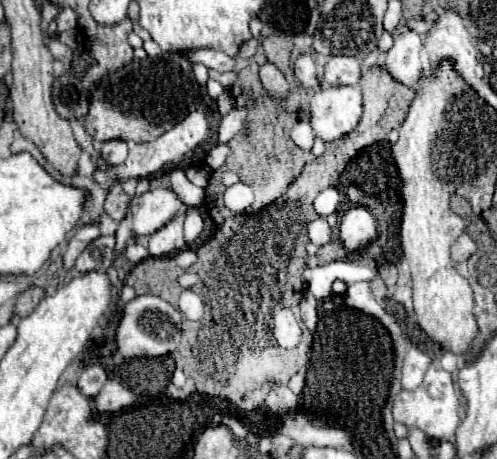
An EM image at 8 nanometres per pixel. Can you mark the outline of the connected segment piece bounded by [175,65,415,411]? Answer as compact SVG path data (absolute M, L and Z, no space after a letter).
M371 67L361 77L363 89L363 117L357 128L351 133L337 139L327 147L323 155L309 161L299 177L287 187L283 197L279 197L269 207L251 213L251 215L235 215L233 219L225 219L225 223L215 231L215 235L199 247L199 277L201 277L201 297L207 305L207 315L201 321L183 319L183 333L179 353L175 353L175 363L187 377L191 377L197 385L199 393L208 396L229 399L235 407L243 411L257 409L265 403L265 397L275 383L277 369L277 385L287 385L289 377L297 373L305 365L305 339L309 347L307 329L299 317L299 301L303 297L301 271L305 267L305 243L307 243L307 225L317 217L313 209L313 199L319 191L329 185L335 185L339 175L352 157L356 157L362 149L378 143L387 137L392 129L399 128L405 119L407 107L415 95L415 91L397 79L391 77L385 67Z

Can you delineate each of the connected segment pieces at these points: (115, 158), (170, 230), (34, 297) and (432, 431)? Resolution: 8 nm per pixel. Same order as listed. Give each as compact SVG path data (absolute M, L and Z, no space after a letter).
M105 141L103 145L99 145L101 157L107 161L107 165L121 165L127 157L127 143L125 141Z
M179 211L169 223L165 223L159 231L155 231L149 237L149 253L153 257L167 257L175 249L183 249L183 221L185 221L185 211Z
M31 287L31 289L25 289L19 299L17 299L17 305L15 305L15 313L19 317L27 317L31 315L31 311L39 305L39 301L45 297L45 289L41 287Z
M435 361L429 367L429 371L425 373L425 379L417 389L413 389L413 391L403 389L395 397L393 417L395 417L395 421L399 421L399 423L403 423L407 427L409 425L419 427L431 439L449 439L449 441L453 441L455 439L455 429L461 423L461 415L459 415L459 399L457 399L455 387L453 387L451 373L445 371L439 365L439 361Z

